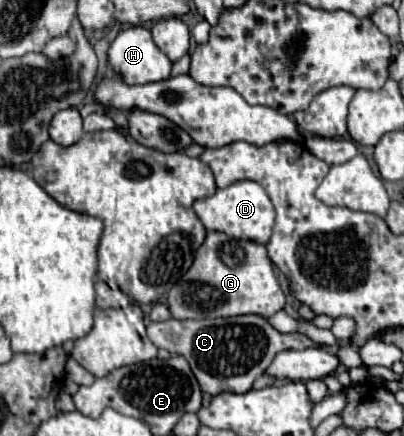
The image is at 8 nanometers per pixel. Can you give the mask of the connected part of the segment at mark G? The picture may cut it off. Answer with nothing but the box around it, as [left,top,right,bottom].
[168,232,286,320]

